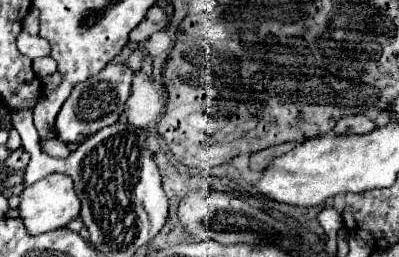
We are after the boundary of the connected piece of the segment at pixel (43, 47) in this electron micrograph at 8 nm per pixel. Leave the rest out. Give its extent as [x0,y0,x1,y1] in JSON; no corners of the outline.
[18,32,50,58]

